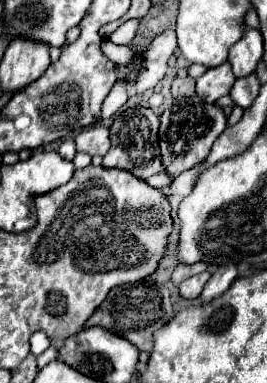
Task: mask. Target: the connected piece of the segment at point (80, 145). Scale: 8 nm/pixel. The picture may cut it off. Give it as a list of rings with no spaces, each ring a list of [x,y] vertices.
[[[89,127],[75,137],[77,151],[89,155],[105,155],[109,151],[109,129],[107,127]]]

